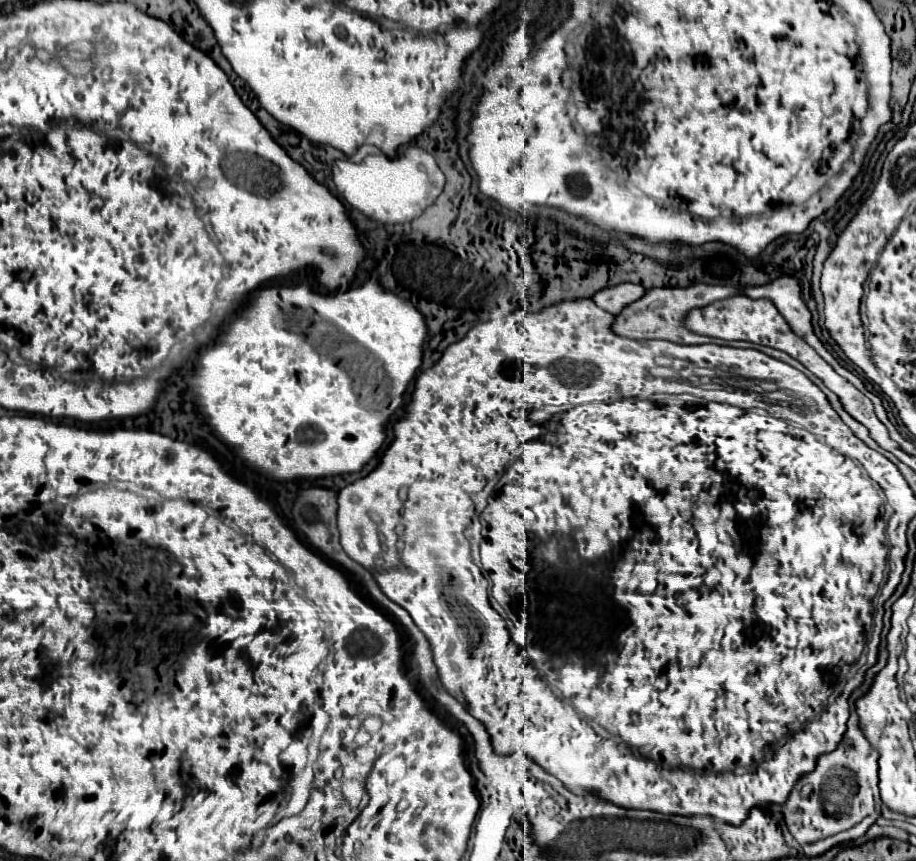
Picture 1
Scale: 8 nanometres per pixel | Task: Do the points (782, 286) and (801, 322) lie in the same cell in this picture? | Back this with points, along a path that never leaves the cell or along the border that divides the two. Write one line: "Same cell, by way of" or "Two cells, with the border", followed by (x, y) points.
Same cell, by way of (791, 313)

